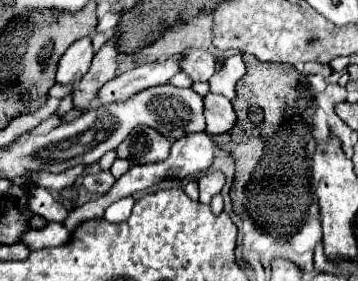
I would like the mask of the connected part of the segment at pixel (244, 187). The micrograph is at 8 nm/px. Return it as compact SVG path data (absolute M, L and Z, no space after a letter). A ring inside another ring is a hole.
M244 55L246 73L236 83L236 99L232 101L232 107L238 115L238 123L230 133L214 135L214 143L226 151L232 153L236 161L236 175L234 185L230 189L234 213L240 217L250 217L262 231L270 233L278 239L290 239L294 237L300 227L308 219L308 209L314 201L314 189L312 189L312 155L314 155L314 113L316 113L316 101L310 93L308 83L304 77L296 71L292 65L284 63L262 63L254 59L254 55Z

